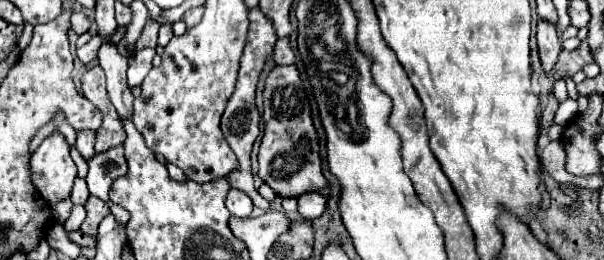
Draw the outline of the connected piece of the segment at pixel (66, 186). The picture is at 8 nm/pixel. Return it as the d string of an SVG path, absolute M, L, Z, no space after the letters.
M61 132L47 136L31 156L33 184L47 204L55 204L71 194L77 166L69 156L69 144Z

